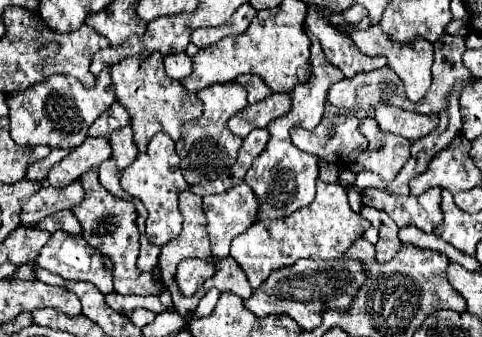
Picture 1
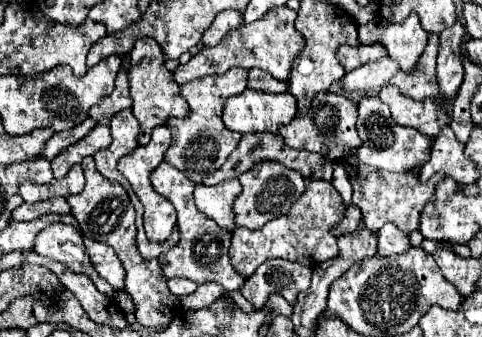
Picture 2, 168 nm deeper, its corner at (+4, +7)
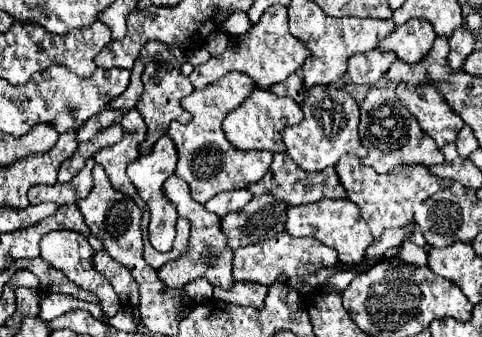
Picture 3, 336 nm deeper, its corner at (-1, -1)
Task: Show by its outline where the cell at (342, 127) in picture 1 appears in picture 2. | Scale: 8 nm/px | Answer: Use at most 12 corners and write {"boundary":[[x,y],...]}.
{"boundary":[[320,92],[282,126],[290,148],[342,160],[362,144],[356,104]]}

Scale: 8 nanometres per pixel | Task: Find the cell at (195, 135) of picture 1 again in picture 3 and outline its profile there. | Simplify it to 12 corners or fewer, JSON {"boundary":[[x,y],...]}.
{"boundary":[[229,72],[181,100],[167,134],[195,202],[247,188],[271,152],[233,148],[223,118],[251,94]]}

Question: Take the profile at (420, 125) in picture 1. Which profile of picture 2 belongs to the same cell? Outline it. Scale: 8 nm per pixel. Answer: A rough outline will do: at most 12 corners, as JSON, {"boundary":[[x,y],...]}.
{"boundary":[[394,86],[378,98],[388,104],[396,124],[426,136],[450,124],[432,100],[410,100]]}

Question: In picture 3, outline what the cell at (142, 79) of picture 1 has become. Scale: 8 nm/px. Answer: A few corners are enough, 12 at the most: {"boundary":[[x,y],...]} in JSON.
{"boundary":[[145,66],[137,110],[147,124],[147,154],[173,120],[191,116],[181,98],[193,90],[179,68]]}

